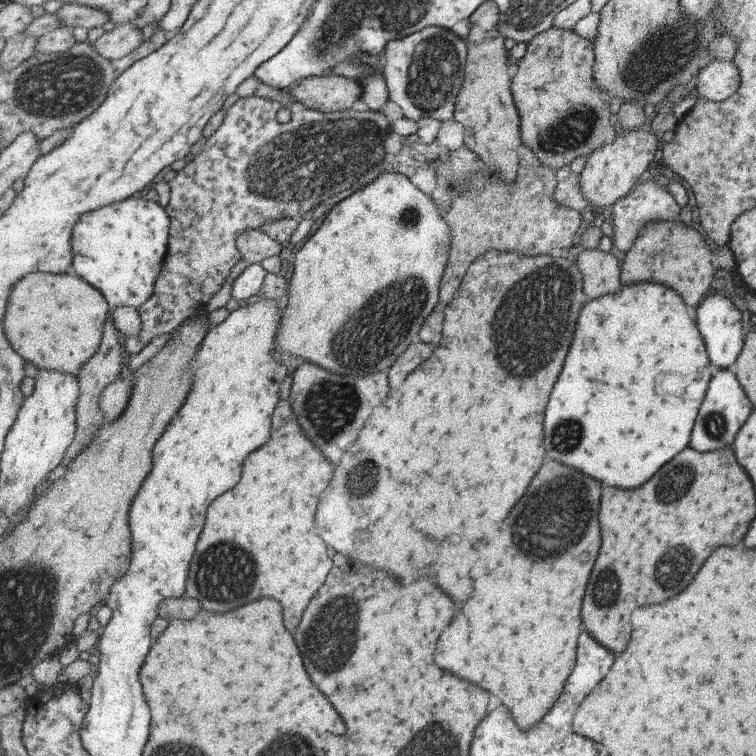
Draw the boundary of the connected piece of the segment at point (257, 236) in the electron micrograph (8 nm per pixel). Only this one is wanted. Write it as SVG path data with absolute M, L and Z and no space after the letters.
M249 229L237 238L237 248L241 251L242 258L252 265L262 263L272 256L284 256L288 246L273 240L261 229Z

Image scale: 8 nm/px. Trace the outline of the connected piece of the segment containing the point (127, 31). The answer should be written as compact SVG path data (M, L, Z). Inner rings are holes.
M125 23L103 33L94 43L95 48L108 59L129 56L143 42L142 30L134 23Z

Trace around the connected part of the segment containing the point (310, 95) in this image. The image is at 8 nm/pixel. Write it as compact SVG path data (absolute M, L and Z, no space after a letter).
M336 75L313 76L284 91L289 93L291 102L305 104L321 112L353 108L363 96L363 86L358 79Z

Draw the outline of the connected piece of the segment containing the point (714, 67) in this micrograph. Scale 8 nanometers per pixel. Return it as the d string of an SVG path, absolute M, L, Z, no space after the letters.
M713 58L704 62L693 82L696 98L721 102L735 94L740 83L737 68L731 64L731 60L724 58Z

